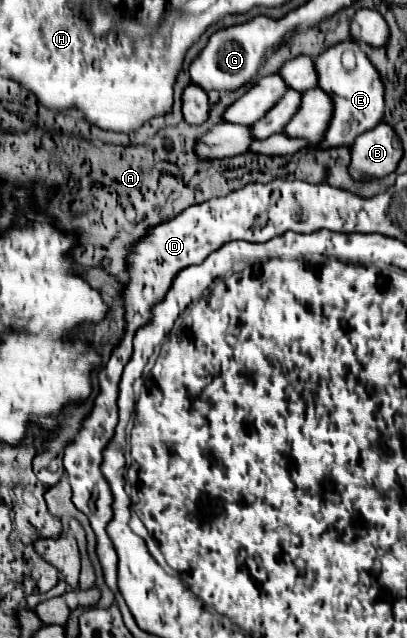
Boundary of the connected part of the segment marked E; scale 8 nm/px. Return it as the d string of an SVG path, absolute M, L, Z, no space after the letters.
M342 41L332 45L314 59L318 71L318 87L330 93L334 101L334 117L320 147L352 145L358 135L374 129L384 117L384 83L378 69L356 41Z

